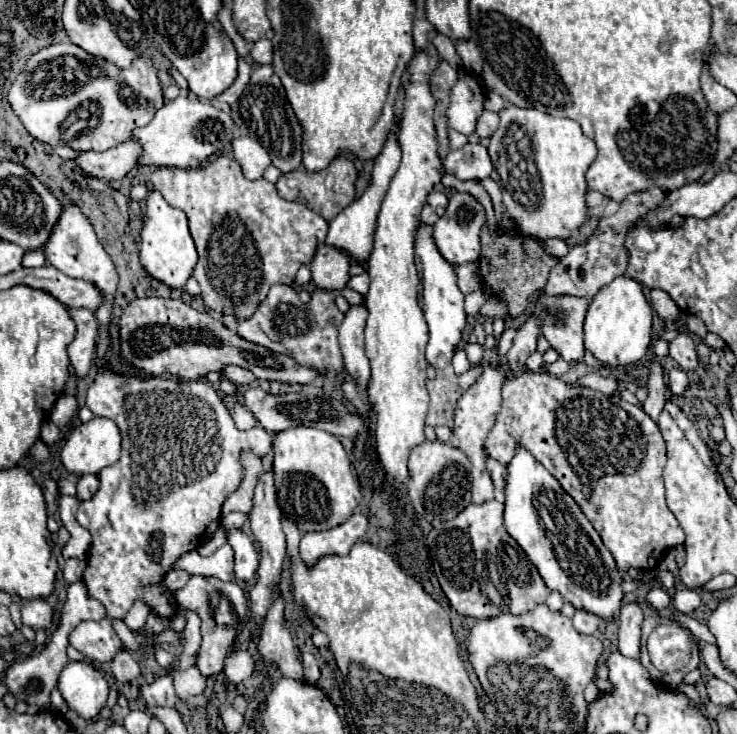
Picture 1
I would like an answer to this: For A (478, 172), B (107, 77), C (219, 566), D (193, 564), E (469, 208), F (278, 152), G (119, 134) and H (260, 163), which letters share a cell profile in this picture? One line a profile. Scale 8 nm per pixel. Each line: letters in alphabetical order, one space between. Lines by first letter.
A
B G
C D
E
F
H

